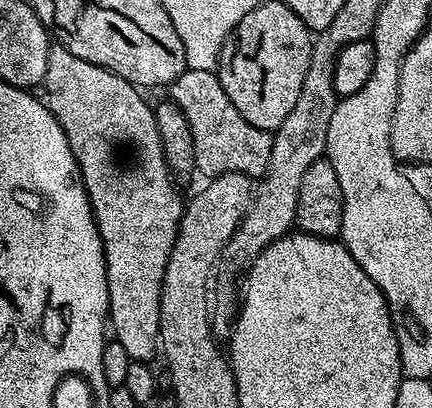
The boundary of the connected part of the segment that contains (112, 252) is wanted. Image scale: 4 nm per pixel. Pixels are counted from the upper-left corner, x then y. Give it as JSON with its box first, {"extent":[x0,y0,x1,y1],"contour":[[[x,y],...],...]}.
{"extent":[44,46,184,361],"contour":[[[61,46],[51,47],[48,54],[45,88],[44,103],[62,123],[68,146],[72,146],[72,154],[78,163],[86,193],[90,196],[90,209],[104,246],[110,299],[109,331],[113,339],[128,350],[131,360],[153,361],[154,352],[156,356],[160,348],[158,327],[162,279],[172,246],[178,237],[178,225],[182,223],[184,196],[182,200],[177,186],[173,184],[175,181],[160,142],[160,130],[156,126],[151,101],[146,101],[142,97],[145,95],[135,85],[116,73],[92,62],[84,62],[84,58],[76,58],[76,54]]]}

